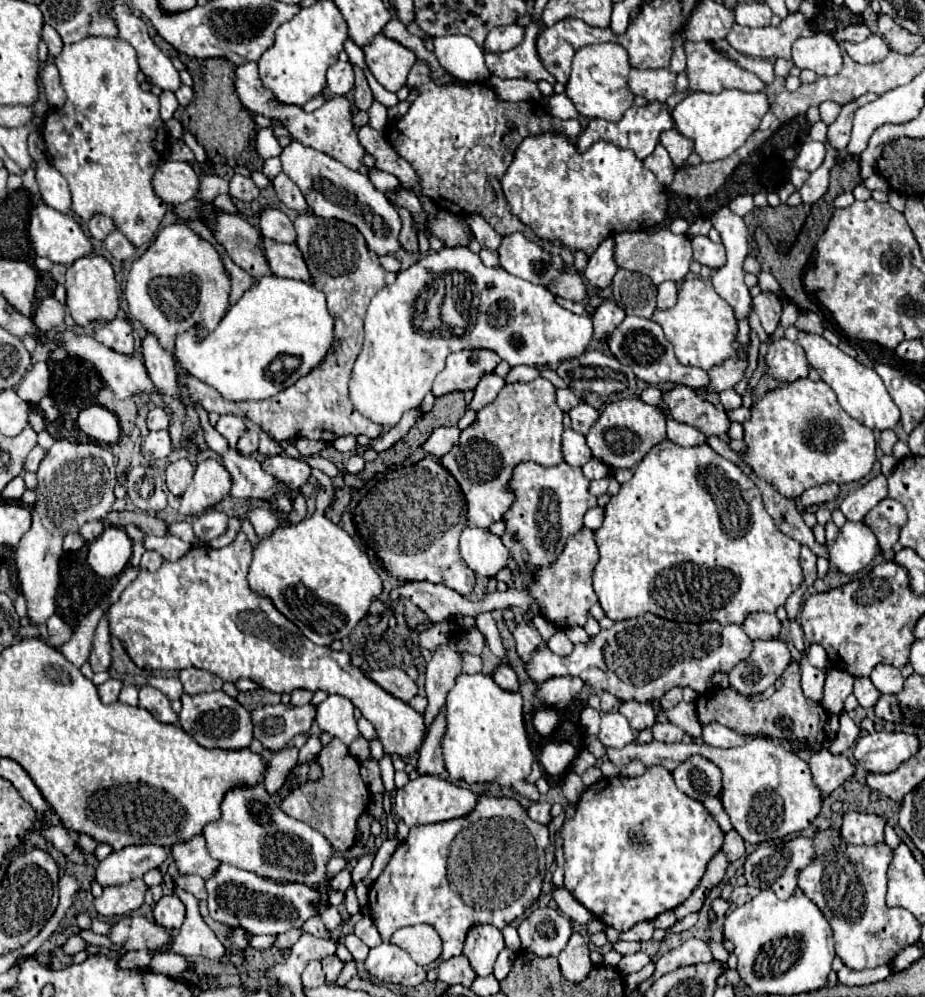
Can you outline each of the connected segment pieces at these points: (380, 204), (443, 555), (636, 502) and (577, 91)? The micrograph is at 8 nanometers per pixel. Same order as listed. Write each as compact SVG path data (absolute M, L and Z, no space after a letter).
M292 140L292 144L282 150L280 160L284 174L302 190L310 210L316 216L336 218L356 226L360 234L366 238L368 248L374 250L378 256L400 250L400 242L398 242L398 234L402 226L400 216L396 208L390 204L390 200L384 198L384 194L372 186L368 176L358 174L356 170L346 168L342 162L326 156L324 152L306 148L296 140Z
M432 456L414 466L398 468L380 480L354 510L356 532L374 550L382 568L402 582L442 582L468 596L476 574L458 552L458 540L466 528L466 500L458 482Z
M670 440L656 444L656 448L652 448L652 452L648 452L644 460L636 466L632 480L620 486L620 492L610 498L604 510L606 510L604 524L598 530L594 530L594 538L600 550L600 560L594 568L594 592L598 596L604 614L614 622L630 620L646 612L652 612L660 618L674 620L674 622L704 624L716 620L718 624L742 624L746 616L752 612L776 612L776 608L784 606L788 596L794 590L798 590L804 582L804 572L800 568L800 544L778 530L772 516L766 512L762 504L762 496L756 484L736 464L716 454L708 444L692 446L692 448L682 448Z
M594 44L584 46L576 52L572 62L572 74L566 84L566 96L574 102L578 114L586 118L604 118L608 122L618 122L622 114L634 104L634 96L628 90L626 78L630 72L628 52L620 44Z

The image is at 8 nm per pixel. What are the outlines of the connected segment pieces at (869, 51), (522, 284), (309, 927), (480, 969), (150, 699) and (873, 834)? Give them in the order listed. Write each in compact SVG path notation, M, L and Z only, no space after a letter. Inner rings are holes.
M878 34L868 36L864 42L860 44L852 44L852 42L840 42L840 46L844 48L844 52L848 52L848 56L852 60L856 60L858 64L874 64L884 60L884 56L888 56L890 48L886 44L886 40Z
M442 248L440 252L430 252L408 270L398 272L396 282L382 288L372 298L364 318L364 346L350 374L348 396L364 418L392 428L400 422L404 412L420 406L424 396L432 390L434 376L444 370L450 352L462 348L488 348L498 352L510 366L556 366L562 360L582 356L590 340L592 318L576 316L558 306L548 288L516 278L504 268L486 268L478 254L468 248ZM446 288L452 288L452 300L448 300Z
M312 916L310 920L306 920L306 922L302 924L302 930L308 932L308 934L314 934L314 936L318 936L318 938L328 938L328 930L324 928L320 916Z
M472 926L466 936L464 954L470 960L478 976L488 976L494 970L494 962L504 948L502 932L494 926Z
M142 686L140 688L138 706L148 710L156 720L160 720L164 724L176 724L178 722L178 716L170 708L170 700L160 690L156 690L152 686Z
M846 812L840 834L848 844L880 844L884 842L886 820L878 814Z

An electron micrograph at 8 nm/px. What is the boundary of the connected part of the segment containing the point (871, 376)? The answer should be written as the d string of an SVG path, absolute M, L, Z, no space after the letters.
M788 326L786 328L786 338L802 346L802 350L806 352L806 358L808 358L810 366L816 368L818 374L820 374L820 378L836 392L840 406L854 420L858 420L860 424L864 424L864 426L868 426L868 428L872 428L876 432L892 430L896 426L896 422L900 420L900 410L894 404L894 400L890 398L884 382L880 380L880 376L872 368L868 368L868 366L860 364L856 358L844 354L838 346L830 344L824 336L798 330L796 326Z

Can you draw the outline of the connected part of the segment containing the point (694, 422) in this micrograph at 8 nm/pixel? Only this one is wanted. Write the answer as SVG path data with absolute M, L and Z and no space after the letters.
M680 384L662 392L662 400L674 420L690 424L706 436L724 436L732 424L724 410L714 408L712 402L698 396L688 386Z

